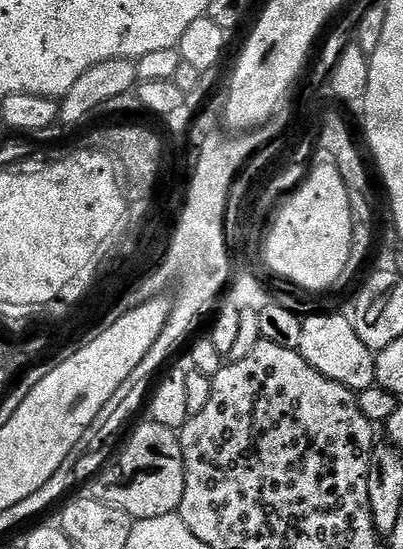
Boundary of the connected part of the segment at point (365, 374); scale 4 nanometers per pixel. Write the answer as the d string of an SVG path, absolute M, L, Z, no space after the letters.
M306 316L302 321L302 335L298 353L324 378L332 378L332 382L340 382L340 386L360 393L365 388L375 387L374 357L364 342L360 342L360 334L356 334L353 319L346 316Z

